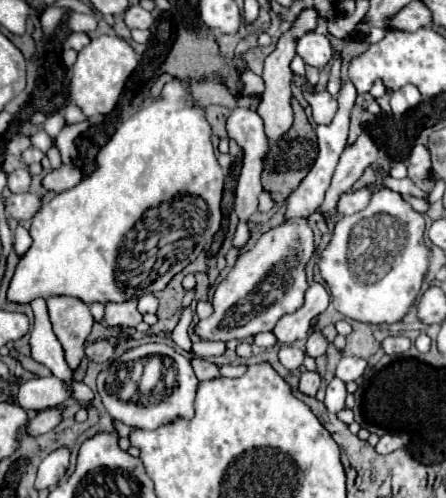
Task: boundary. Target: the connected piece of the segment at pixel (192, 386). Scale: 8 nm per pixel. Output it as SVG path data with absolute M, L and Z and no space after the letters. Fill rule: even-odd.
M145 343L139 347L133 347L129 351L125 351L119 359L115 359L107 369L103 369L97 375L97 391L103 399L105 409L109 411L109 415L117 421L123 421L129 427L137 427L137 429L157 429L165 423L171 423L177 417L183 419L191 419L193 417L193 403L195 403L195 389L197 389L197 377L191 369L191 363L187 357L179 355L175 349L171 349L169 345L163 343ZM147 355L161 355L165 361L165 371L163 371L163 387L157 387L151 393L139 393L139 389L135 391L135 387L131 389L129 395L123 395L127 383L125 383L125 367L129 361L137 361L143 359Z

